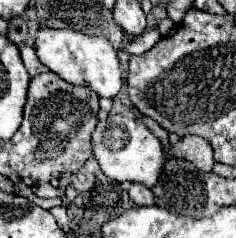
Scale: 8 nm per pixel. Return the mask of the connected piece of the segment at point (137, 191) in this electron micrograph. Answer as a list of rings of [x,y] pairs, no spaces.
[[[132,183],[130,187],[130,199],[138,205],[138,207],[148,207],[148,205],[154,205],[154,195],[148,187],[140,185],[140,183]]]

